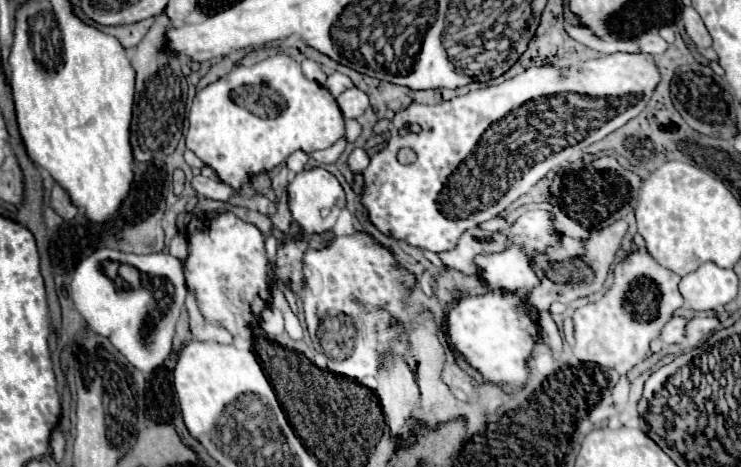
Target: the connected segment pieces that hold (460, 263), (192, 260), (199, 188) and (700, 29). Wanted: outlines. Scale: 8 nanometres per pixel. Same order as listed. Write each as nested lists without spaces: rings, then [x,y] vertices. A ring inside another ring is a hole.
[[[469,229],[461,235],[463,239],[471,241],[471,245],[465,245],[461,247],[459,251],[445,251],[445,253],[439,253],[439,257],[443,257],[443,263],[447,267],[453,267],[469,277],[479,277],[481,269],[477,269],[475,265],[475,257],[481,255],[481,253],[499,253],[505,245],[503,245],[503,239],[491,239],[491,241],[479,241],[475,239],[475,229]]]
[[[235,215],[207,219],[203,229],[189,235],[189,255],[183,261],[187,287],[195,291],[203,317],[229,329],[233,335],[251,339],[251,325],[269,305],[267,257],[261,231],[239,221]]]
[[[203,175],[193,177],[191,187],[195,189],[195,193],[197,193],[197,195],[207,197],[207,199],[219,199],[219,201],[227,201],[227,199],[231,199],[231,197],[235,195],[235,191],[233,191],[229,185],[225,185],[225,183],[221,183],[221,181],[207,179],[207,177],[203,177]]]
[[[683,7],[681,11],[681,19],[683,19],[683,25],[685,25],[685,31],[687,35],[691,37],[691,41],[697,45],[699,51],[703,51],[705,47],[711,45],[711,37],[699,17],[699,13],[693,9],[693,7]]]

